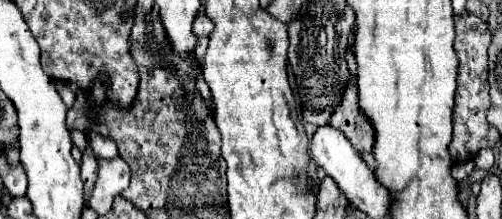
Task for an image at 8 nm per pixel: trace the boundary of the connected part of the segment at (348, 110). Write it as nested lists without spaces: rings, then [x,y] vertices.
[[[351,45],[347,47],[347,55],[345,57],[347,57],[351,81],[347,81],[343,99],[341,99],[339,107],[333,111],[333,115],[329,119],[329,125],[333,125],[335,129],[343,131],[345,137],[351,141],[351,145],[359,153],[371,153],[373,151],[373,145],[375,145],[375,129],[373,129],[371,121],[359,109],[357,61],[355,61],[355,55],[353,55]]]

